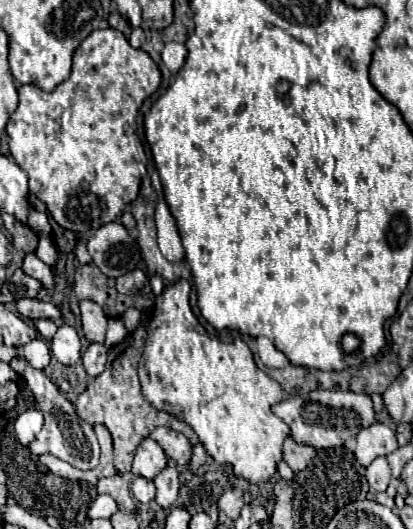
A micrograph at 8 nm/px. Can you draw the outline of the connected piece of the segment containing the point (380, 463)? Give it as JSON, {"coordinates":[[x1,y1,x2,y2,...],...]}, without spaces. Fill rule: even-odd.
{"coordinates":[[376,458,368,468,366,468,366,480,370,484,371,490,367,499,375,500,374,495,378,492,384,492,390,482,390,466,386,458]]}

